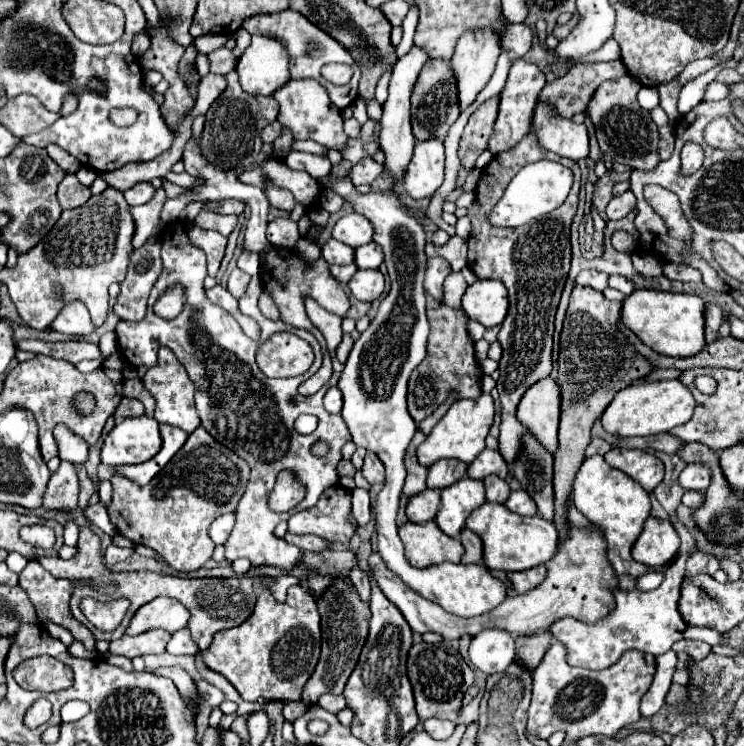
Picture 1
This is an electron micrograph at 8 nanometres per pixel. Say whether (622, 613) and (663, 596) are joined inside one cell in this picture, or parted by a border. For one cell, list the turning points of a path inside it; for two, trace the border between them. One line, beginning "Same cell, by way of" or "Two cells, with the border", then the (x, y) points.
Same cell, by way of (628, 609)

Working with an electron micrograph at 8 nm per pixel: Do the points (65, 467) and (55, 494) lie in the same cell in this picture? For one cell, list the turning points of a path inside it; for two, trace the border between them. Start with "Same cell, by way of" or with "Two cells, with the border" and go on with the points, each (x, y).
Same cell, by way of (57, 481)

